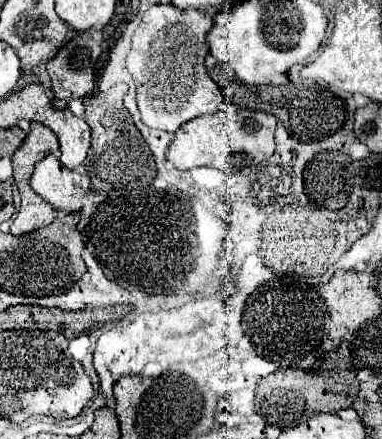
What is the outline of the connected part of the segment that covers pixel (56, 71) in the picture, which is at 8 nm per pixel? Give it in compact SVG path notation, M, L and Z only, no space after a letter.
M87 30L83 34L77 34L71 42L67 42L53 60L47 64L47 72L51 76L51 90L55 94L55 108L63 110L69 106L71 100L83 98L93 90L93 68L97 58L103 54L103 34L97 30Z

